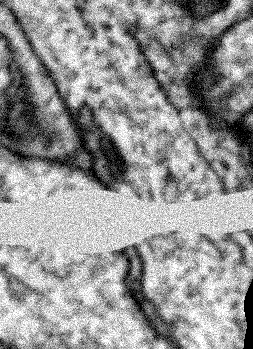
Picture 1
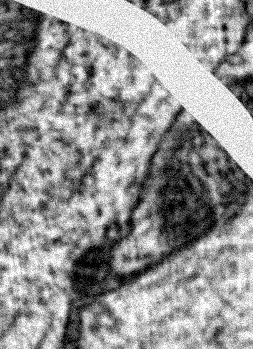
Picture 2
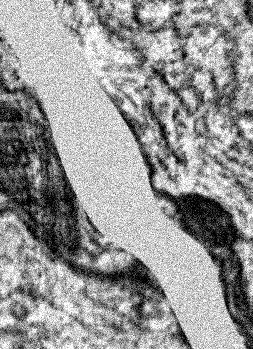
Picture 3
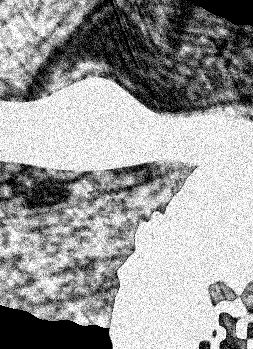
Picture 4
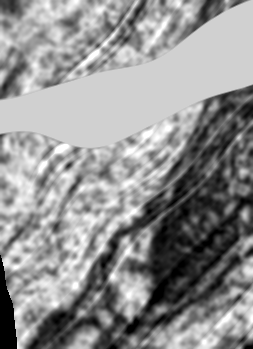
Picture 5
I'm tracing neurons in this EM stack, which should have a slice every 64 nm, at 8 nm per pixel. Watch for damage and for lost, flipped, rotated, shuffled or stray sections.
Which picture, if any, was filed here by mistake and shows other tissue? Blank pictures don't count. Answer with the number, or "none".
none

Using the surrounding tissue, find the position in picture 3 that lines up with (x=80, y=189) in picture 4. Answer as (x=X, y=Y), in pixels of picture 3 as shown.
(x=183, y=191)

